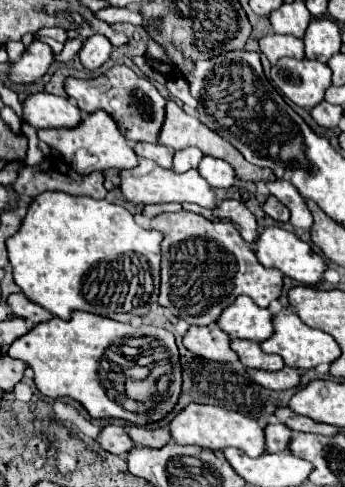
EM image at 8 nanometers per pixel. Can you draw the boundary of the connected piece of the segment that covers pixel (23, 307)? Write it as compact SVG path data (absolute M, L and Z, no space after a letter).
M14 293L14 295L10 295L10 297L8 297L8 305L10 305L10 309L14 311L16 317L28 319L28 321L32 321L34 325L44 323L44 321L48 321L48 319L54 317L54 315L52 315L50 311L46 311L44 307L32 303L24 293Z

